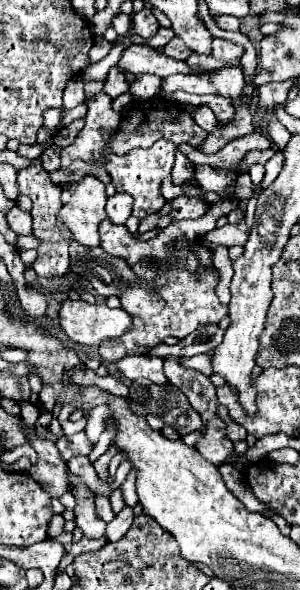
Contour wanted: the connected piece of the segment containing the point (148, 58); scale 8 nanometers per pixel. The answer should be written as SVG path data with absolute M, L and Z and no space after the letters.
M130 45L122 51L122 59L118 63L124 73L154 73L158 77L168 77L174 73L208 73L202 69L190 69L184 61L166 57L148 45Z

